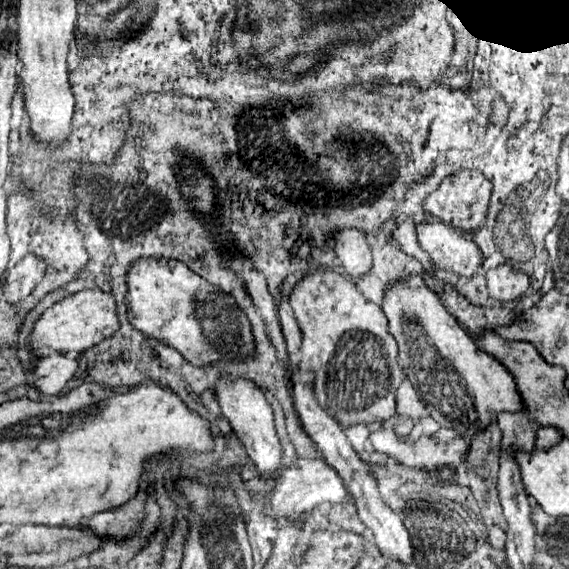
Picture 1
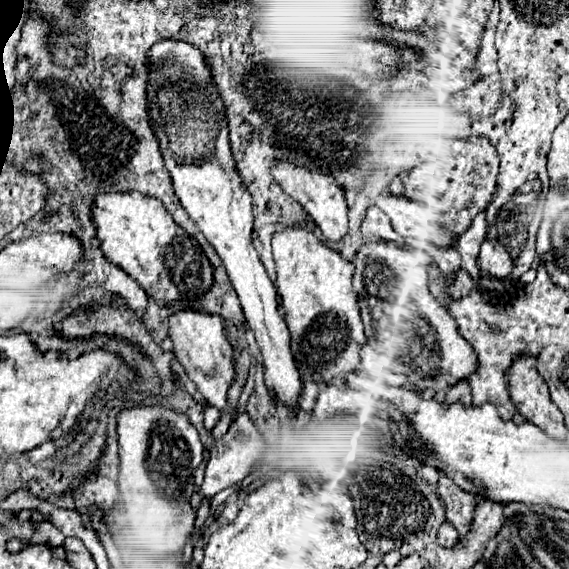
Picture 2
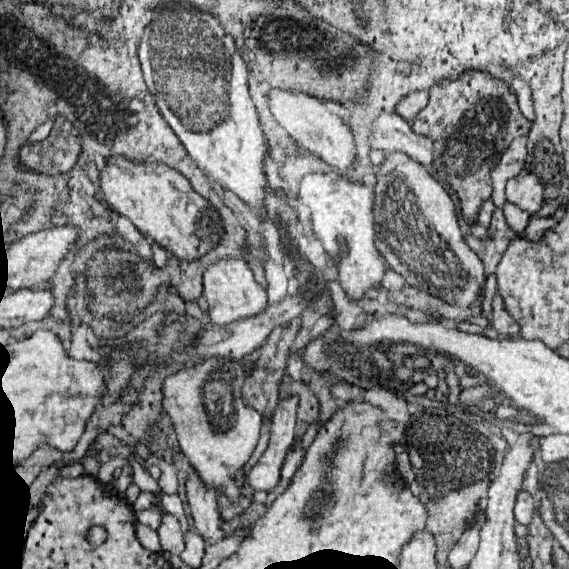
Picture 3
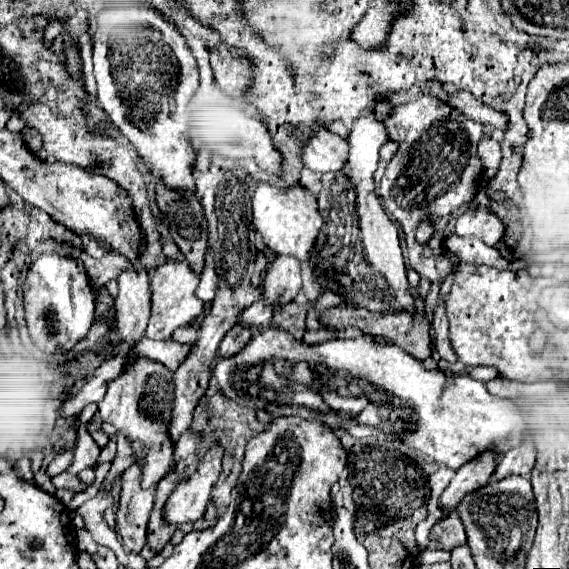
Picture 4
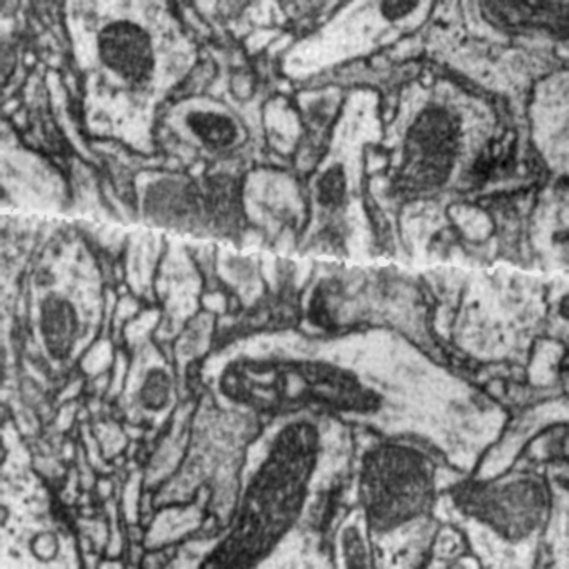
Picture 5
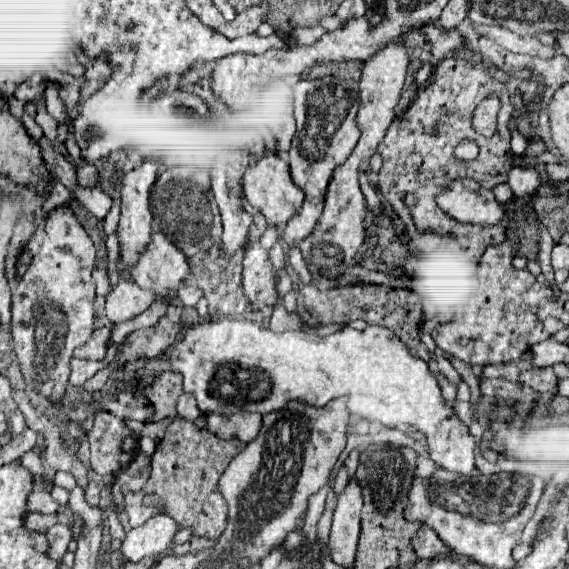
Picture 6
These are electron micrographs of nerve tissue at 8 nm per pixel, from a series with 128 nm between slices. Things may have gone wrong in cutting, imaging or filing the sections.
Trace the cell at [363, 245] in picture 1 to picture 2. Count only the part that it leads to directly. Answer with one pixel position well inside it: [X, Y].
[325, 202]

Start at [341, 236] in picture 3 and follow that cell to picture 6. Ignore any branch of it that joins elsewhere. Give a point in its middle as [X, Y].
[269, 188]

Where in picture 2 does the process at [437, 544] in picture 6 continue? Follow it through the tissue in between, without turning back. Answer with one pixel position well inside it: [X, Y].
[460, 506]

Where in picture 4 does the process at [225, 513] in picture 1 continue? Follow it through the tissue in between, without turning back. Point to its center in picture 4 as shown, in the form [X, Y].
[140, 405]

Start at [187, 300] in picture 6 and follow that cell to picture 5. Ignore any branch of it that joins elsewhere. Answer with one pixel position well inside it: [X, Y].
[216, 302]

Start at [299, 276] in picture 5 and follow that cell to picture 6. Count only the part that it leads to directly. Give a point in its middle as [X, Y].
[325, 109]

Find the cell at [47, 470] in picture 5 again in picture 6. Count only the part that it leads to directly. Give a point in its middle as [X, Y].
[62, 479]

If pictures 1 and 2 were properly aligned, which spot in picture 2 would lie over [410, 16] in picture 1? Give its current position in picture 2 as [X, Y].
[434, 1]

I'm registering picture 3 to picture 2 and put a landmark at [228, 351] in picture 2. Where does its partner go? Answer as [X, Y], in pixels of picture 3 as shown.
[275, 311]

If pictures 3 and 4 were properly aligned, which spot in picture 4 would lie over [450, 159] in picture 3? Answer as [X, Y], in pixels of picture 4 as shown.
[403, 192]

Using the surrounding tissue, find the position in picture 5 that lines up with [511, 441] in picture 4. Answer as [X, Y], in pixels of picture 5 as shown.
[521, 442]

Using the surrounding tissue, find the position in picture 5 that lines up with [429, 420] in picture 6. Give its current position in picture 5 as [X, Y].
[439, 421]

